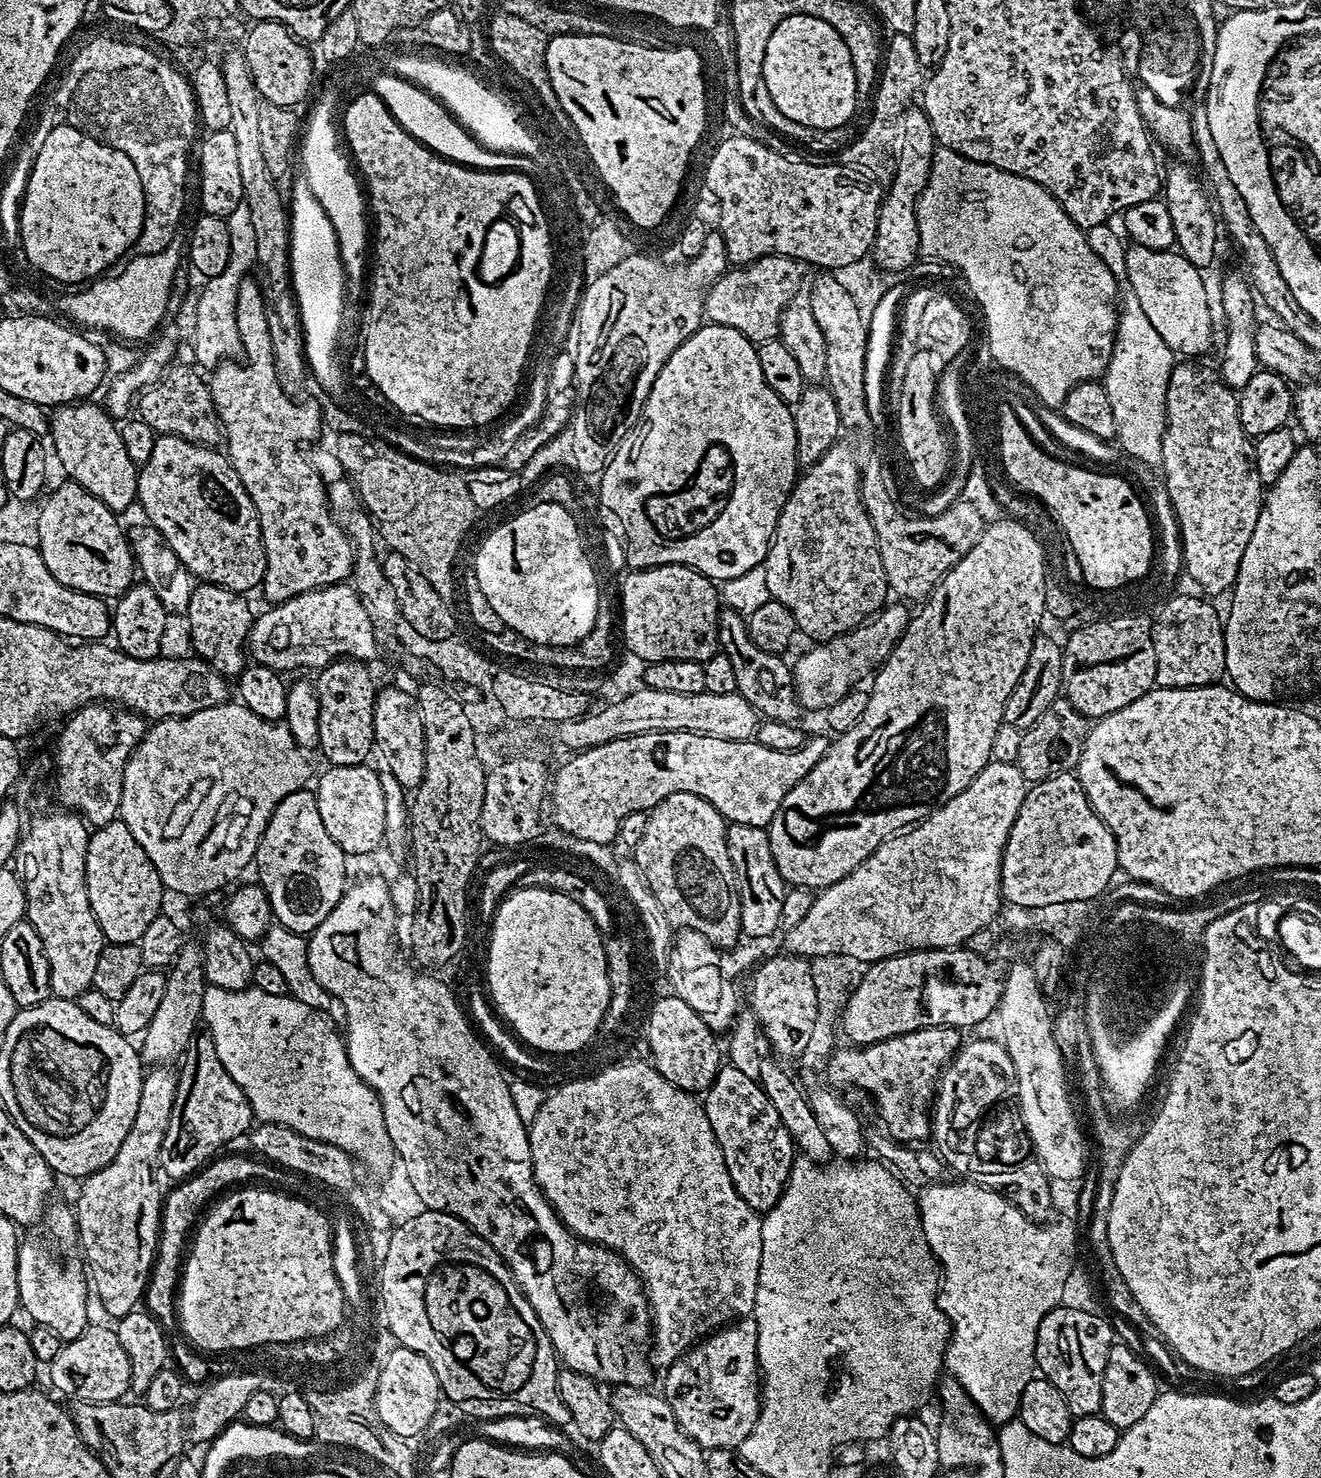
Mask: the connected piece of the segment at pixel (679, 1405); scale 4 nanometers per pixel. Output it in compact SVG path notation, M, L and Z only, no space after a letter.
M744 1318L739 1321L735 1326L725 1326L712 1333L711 1336L700 1341L699 1344L688 1349L684 1355L677 1358L677 1360L667 1365L664 1376L664 1389L662 1395L665 1400L670 1402L670 1410L674 1410L674 1418L678 1418L678 1426L684 1431L685 1434L694 1441L695 1444L700 1445L705 1450L713 1448L730 1448L733 1450L739 1449L739 1446L744 1439L750 1434L750 1430L754 1430L754 1426L760 1417L760 1397L762 1395L762 1380L758 1372L758 1365L756 1362L756 1322L752 1318Z

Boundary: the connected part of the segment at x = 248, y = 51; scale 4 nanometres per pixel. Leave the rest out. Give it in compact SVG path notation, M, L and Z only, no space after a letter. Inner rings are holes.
M257 20L253 23L249 36L242 41L242 51L248 63L248 72L254 78L254 86L259 90L263 103L296 108L307 98L312 88L312 56L308 48L309 45L297 40L285 24L276 20Z

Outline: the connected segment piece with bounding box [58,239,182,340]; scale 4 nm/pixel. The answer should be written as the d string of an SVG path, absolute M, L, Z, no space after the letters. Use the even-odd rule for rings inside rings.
M174 239L166 250L158 250L158 254L132 256L129 261L121 272L101 275L87 286L73 291L76 292L73 296L62 297L60 304L58 300L59 310L61 308L69 316L67 319L81 329L101 328L124 340L146 339L163 322L164 316L169 315L168 299L174 274L182 266L181 241Z

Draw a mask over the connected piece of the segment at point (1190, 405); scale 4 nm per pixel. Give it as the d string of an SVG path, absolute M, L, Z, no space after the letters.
M1180 362L1173 367L1170 374L1170 382L1168 383L1168 393L1166 394L1166 402L1168 410L1166 413L1166 423L1164 425L1164 440L1160 444L1159 459L1164 460L1163 475L1166 477L1169 497L1172 499L1173 510L1176 512L1176 518L1180 525L1180 538L1183 540L1183 567L1186 572L1193 576L1202 587L1208 592L1224 592L1235 585L1236 576L1240 573L1240 563L1242 556L1246 554L1246 546L1250 546L1250 538L1254 534L1254 528L1258 526L1258 518L1260 517L1260 509L1263 508L1266 499L1266 488L1261 483L1258 470L1253 460L1253 441L1246 434L1246 430L1242 430L1240 422L1240 401L1237 393L1231 388L1224 385L1224 381L1220 379L1219 371L1215 367L1212 368L1208 364L1196 364L1200 362Z

